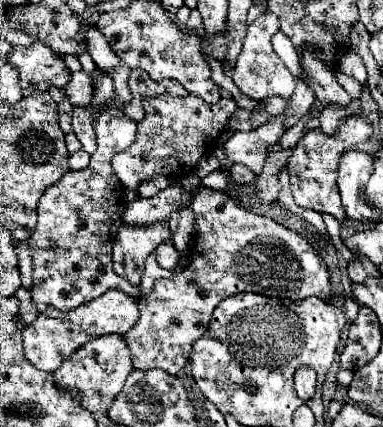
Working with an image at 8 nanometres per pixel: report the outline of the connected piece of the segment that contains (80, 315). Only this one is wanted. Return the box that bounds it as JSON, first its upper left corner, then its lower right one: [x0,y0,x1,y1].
[22,290,140,372]

